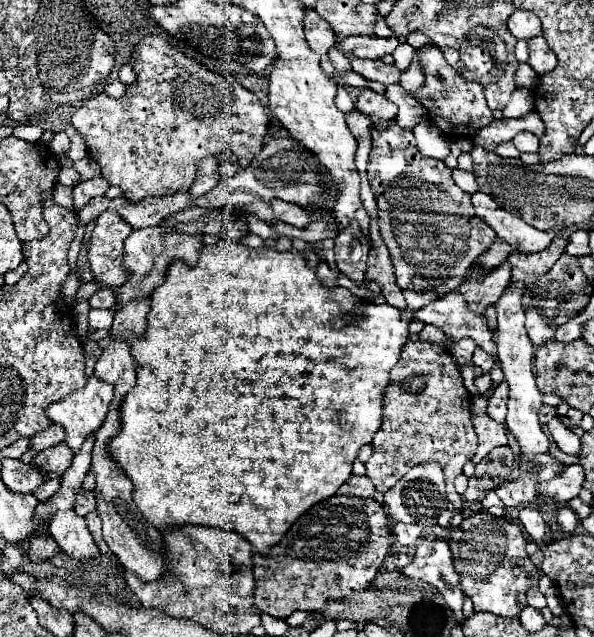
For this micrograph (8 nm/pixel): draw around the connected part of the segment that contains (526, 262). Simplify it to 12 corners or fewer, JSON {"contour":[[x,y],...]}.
{"contour":[[557,236],[543,252],[513,252],[511,282],[531,286],[565,252]]}

